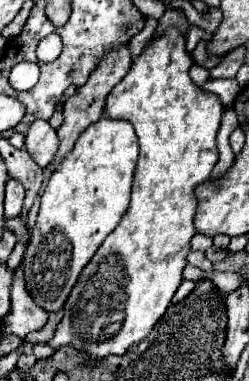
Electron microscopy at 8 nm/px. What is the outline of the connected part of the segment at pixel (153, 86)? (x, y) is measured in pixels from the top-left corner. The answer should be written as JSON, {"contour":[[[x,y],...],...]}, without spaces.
{"contour":[[[169,28],[161,38],[153,40],[131,64],[129,74],[107,96],[107,112],[113,118],[127,118],[139,138],[139,160],[135,168],[135,180],[131,190],[131,204],[117,224],[117,228],[105,238],[91,262],[83,268],[77,286],[73,286],[69,300],[63,306],[63,320],[57,324],[55,336],[47,342],[51,348],[73,346],[95,358],[107,354],[125,354],[129,346],[141,342],[153,326],[165,314],[173,294],[177,292],[189,254],[189,240],[193,238],[193,214],[195,194],[193,188],[209,178],[217,162],[215,136],[221,126],[223,102],[217,94],[205,92],[189,78],[193,58],[185,50],[185,38],[177,28]]]}

